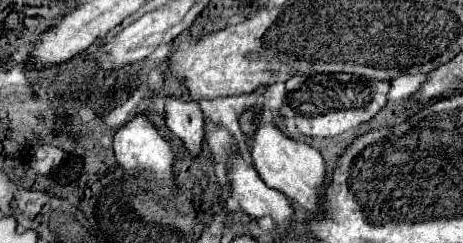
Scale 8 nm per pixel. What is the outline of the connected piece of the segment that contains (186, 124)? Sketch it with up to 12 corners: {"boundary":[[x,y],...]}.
{"boundary":[[164,95],[168,129],[198,155],[204,115],[198,101]]}

